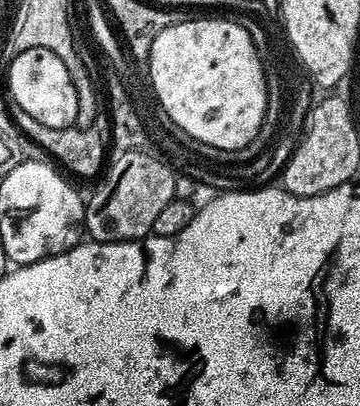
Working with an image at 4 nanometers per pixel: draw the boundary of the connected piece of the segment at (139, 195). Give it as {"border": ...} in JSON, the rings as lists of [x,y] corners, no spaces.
{"border":[[[124,151],[117,155],[114,163],[111,161],[101,175],[102,183],[91,192],[85,203],[86,221],[84,230],[96,242],[137,242],[147,237],[156,224],[156,216],[170,203],[174,195],[175,171],[161,157],[136,151]]]}

